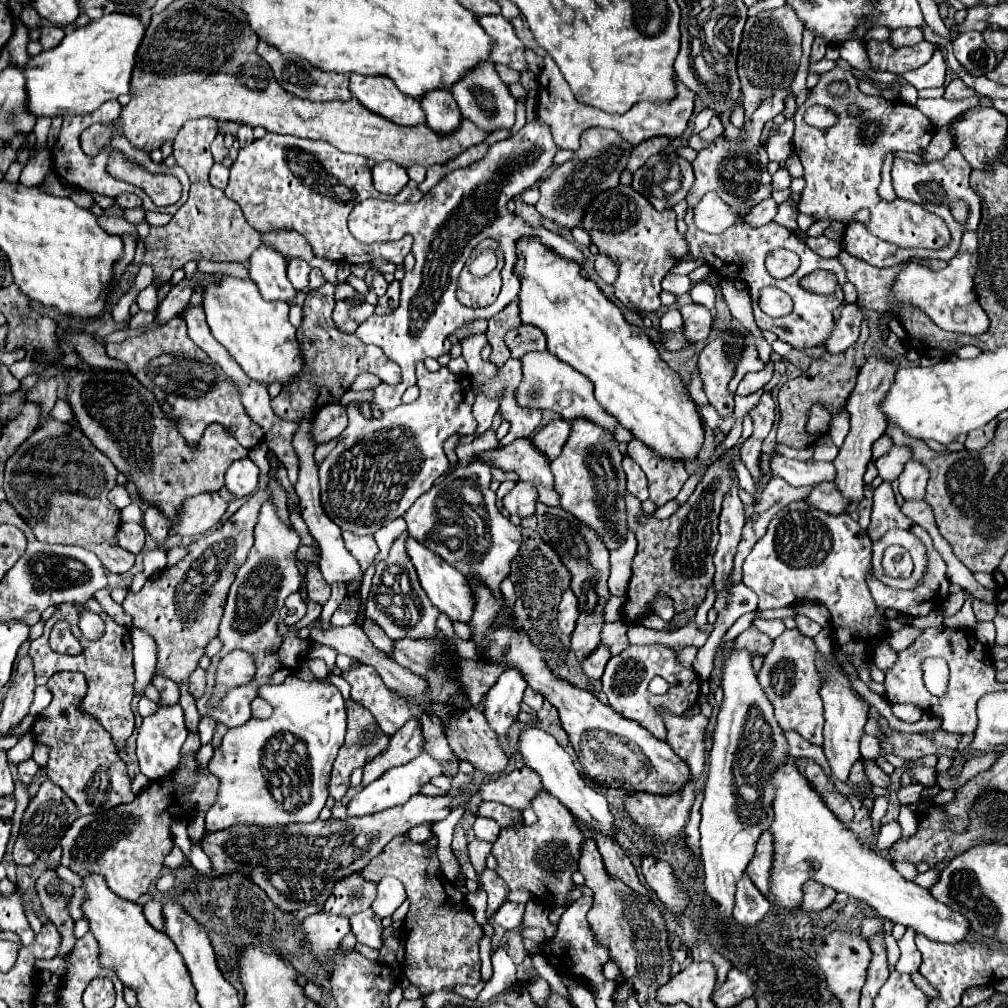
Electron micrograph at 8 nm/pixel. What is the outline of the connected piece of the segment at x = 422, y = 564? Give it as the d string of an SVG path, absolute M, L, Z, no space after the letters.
M407 536L407 542L405 542L405 548L407 548L407 554L419 574L419 582L421 582L421 588L427 592L427 596L431 598L431 602L441 610L445 612L451 620L461 620L461 622L469 622L471 614L473 614L473 594L467 586L467 580L463 578L461 572L457 572L451 564L447 564L445 560L441 560L433 550L429 550L427 546L423 546L421 542L417 542L413 536Z

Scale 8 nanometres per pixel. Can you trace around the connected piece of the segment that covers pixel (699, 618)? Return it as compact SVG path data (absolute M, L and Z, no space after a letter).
M711 584L707 588L707 594L706 594L705 600L698 607L694 618L691 621L689 621L689 623L694 623L698 627L707 624L708 623L707 613L713 607L715 600L716 600L716 593L713 588L713 584Z

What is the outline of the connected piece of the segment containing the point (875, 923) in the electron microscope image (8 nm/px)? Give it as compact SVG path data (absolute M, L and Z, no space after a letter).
M865 918L863 922L861 922L861 934L865 936L865 938L871 938L873 934L877 934L881 930L881 922L879 920L871 920L871 918Z

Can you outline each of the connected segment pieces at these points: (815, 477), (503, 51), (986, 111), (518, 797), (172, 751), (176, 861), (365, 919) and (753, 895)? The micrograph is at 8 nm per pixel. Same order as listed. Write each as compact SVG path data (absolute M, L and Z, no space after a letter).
M773 456L769 462L771 474L783 478L791 486L809 486L809 484L819 484L819 482L833 482L835 478L835 468L831 462L799 462L799 460L789 460L785 456Z
M501 14L497 16L479 16L477 18L479 24L483 26L483 30L493 38L493 46L489 52L489 58L497 64L505 64L517 72L527 70L527 62L525 62L525 46L523 42L517 38L513 26L509 20L505 20Z
M993 106L969 108L951 124L955 148L973 168L987 168L997 160L1007 136L1007 116Z
M525 766L481 782L477 794L481 794L481 800L493 800L515 810L525 810L531 796L535 796L539 790L543 790L543 784L537 772Z
M179 704L159 706L155 714L143 718L139 726L139 736L137 736L137 760L139 760L141 772L149 780L161 780L163 776L169 776L171 770L179 766L179 752L185 738L187 738L187 728L185 728L183 710L179 708Z
M177 846L165 856L165 868L167 868L167 870L175 870L175 868L179 868L183 862L185 862L185 854L183 854Z
M371 910L351 916L351 932L355 934L359 944L365 944L375 950L383 946L383 940L381 940L383 926L381 926L381 920Z
M745 874L743 880L739 880L737 894L735 894L733 916L735 916L737 924L755 926L765 918L769 908L771 908L769 900L763 894L759 894L759 890L751 884L751 880L747 880L747 874Z

